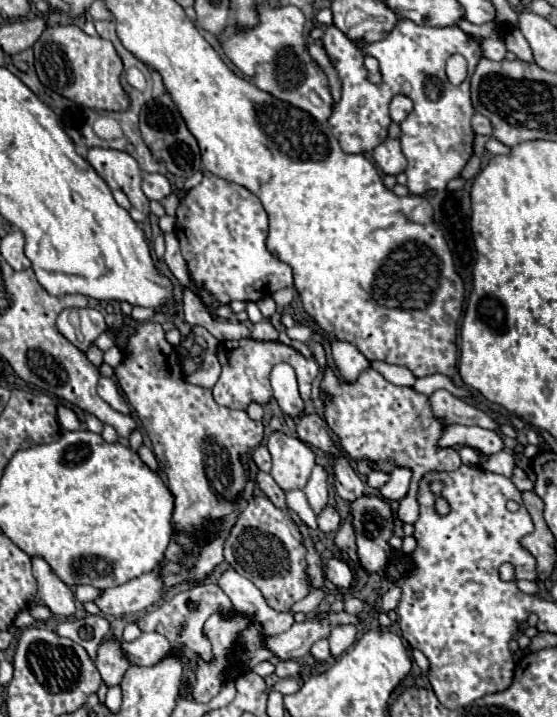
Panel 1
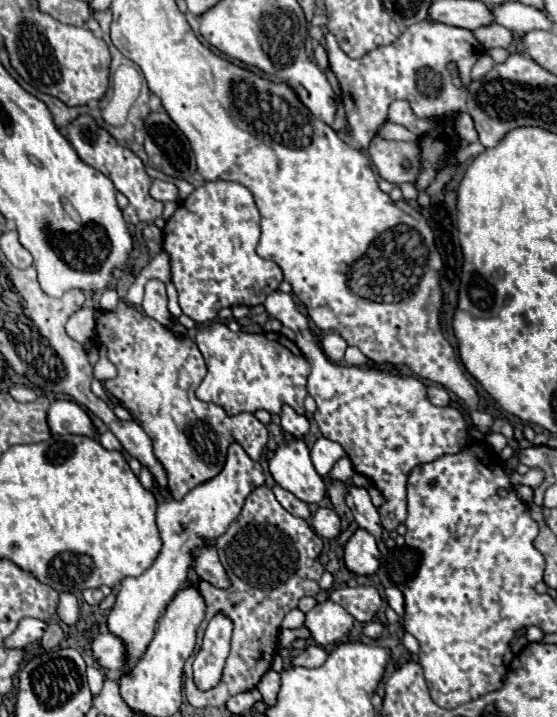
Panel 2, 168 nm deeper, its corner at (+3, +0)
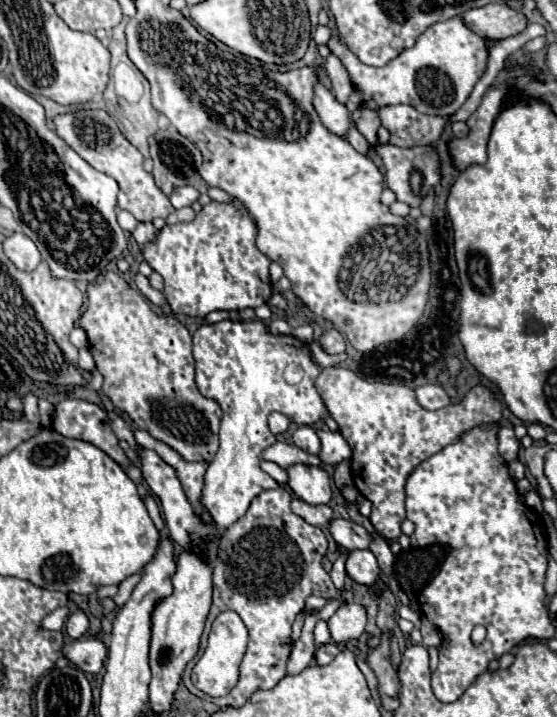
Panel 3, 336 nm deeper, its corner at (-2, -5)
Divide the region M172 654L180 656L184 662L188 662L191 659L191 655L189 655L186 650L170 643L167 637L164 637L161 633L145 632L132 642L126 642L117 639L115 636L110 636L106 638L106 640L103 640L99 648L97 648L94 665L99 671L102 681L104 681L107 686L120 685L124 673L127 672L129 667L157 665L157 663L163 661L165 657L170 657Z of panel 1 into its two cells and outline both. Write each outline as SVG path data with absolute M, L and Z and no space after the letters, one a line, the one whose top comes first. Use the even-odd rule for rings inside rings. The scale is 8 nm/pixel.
M157 632L142 633L132 642L122 640L124 656L132 666L153 666L172 654L180 656L184 662L191 659L191 655L181 647L173 645L167 637Z
M110 636L103 640L97 648L94 665L102 681L107 686L112 686L120 685L124 673L132 666L132 663L127 660L127 656L124 656L122 640Z

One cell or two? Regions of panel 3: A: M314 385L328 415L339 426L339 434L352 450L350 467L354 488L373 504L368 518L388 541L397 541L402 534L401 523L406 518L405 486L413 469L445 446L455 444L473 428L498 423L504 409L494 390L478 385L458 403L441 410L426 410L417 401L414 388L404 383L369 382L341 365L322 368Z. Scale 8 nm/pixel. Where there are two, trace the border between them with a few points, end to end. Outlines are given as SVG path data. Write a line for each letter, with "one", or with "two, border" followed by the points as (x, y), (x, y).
A: one

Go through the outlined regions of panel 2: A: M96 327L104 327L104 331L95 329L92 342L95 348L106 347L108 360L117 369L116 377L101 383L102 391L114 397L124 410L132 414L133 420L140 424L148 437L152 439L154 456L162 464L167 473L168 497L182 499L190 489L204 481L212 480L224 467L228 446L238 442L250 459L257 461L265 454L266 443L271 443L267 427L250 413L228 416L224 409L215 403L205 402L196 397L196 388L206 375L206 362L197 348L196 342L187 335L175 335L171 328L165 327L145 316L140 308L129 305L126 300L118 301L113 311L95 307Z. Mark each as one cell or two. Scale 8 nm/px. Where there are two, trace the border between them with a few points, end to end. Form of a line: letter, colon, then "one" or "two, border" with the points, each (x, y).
A: one

